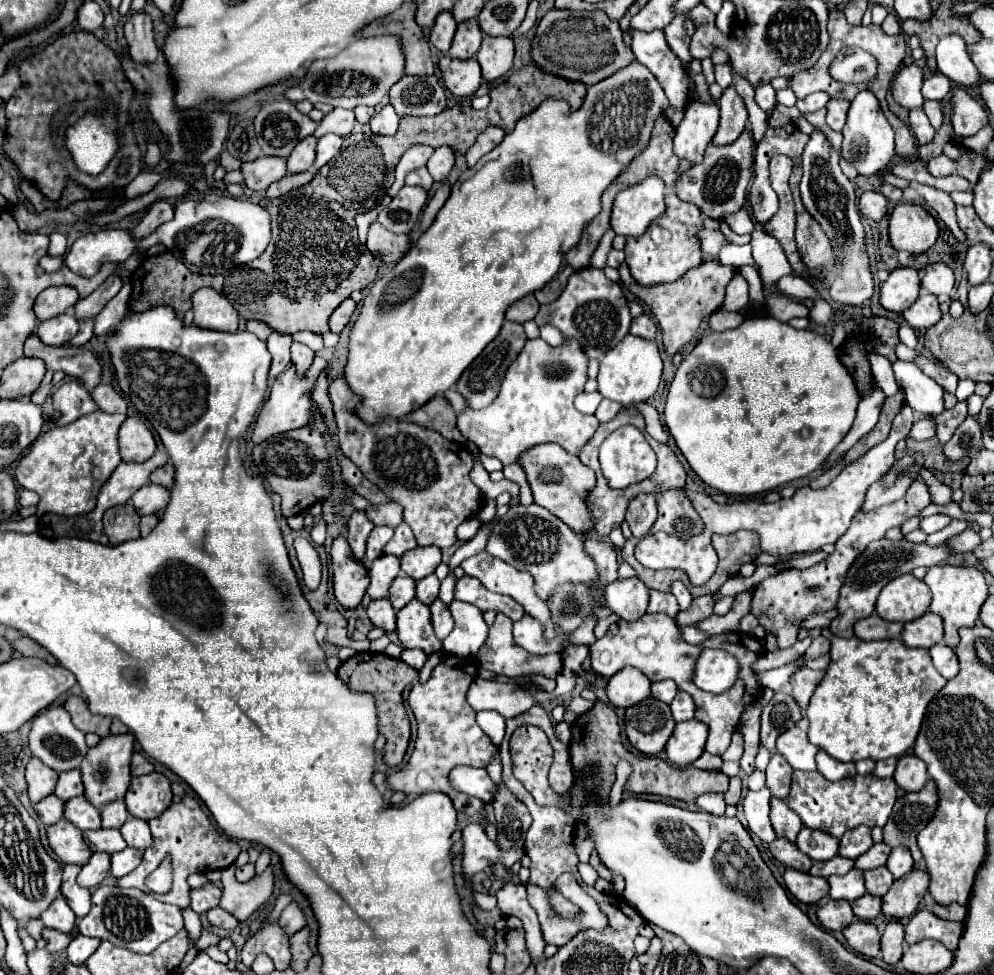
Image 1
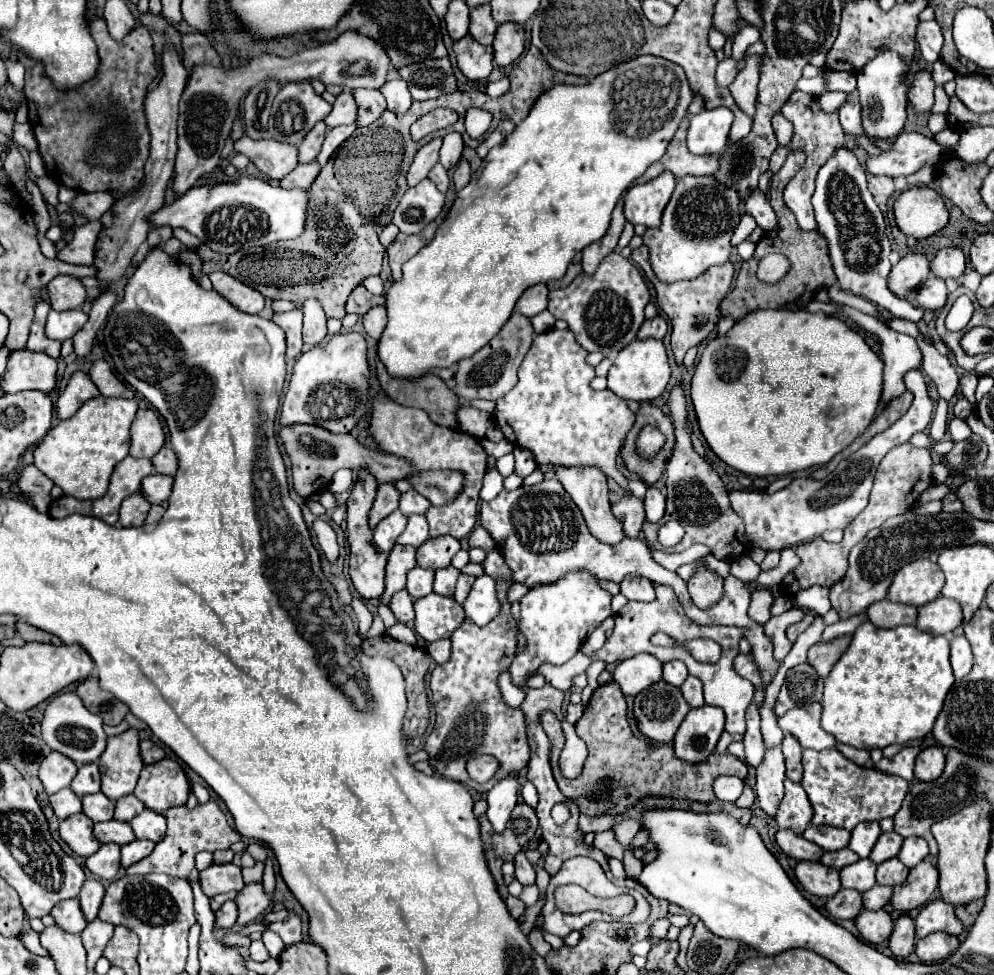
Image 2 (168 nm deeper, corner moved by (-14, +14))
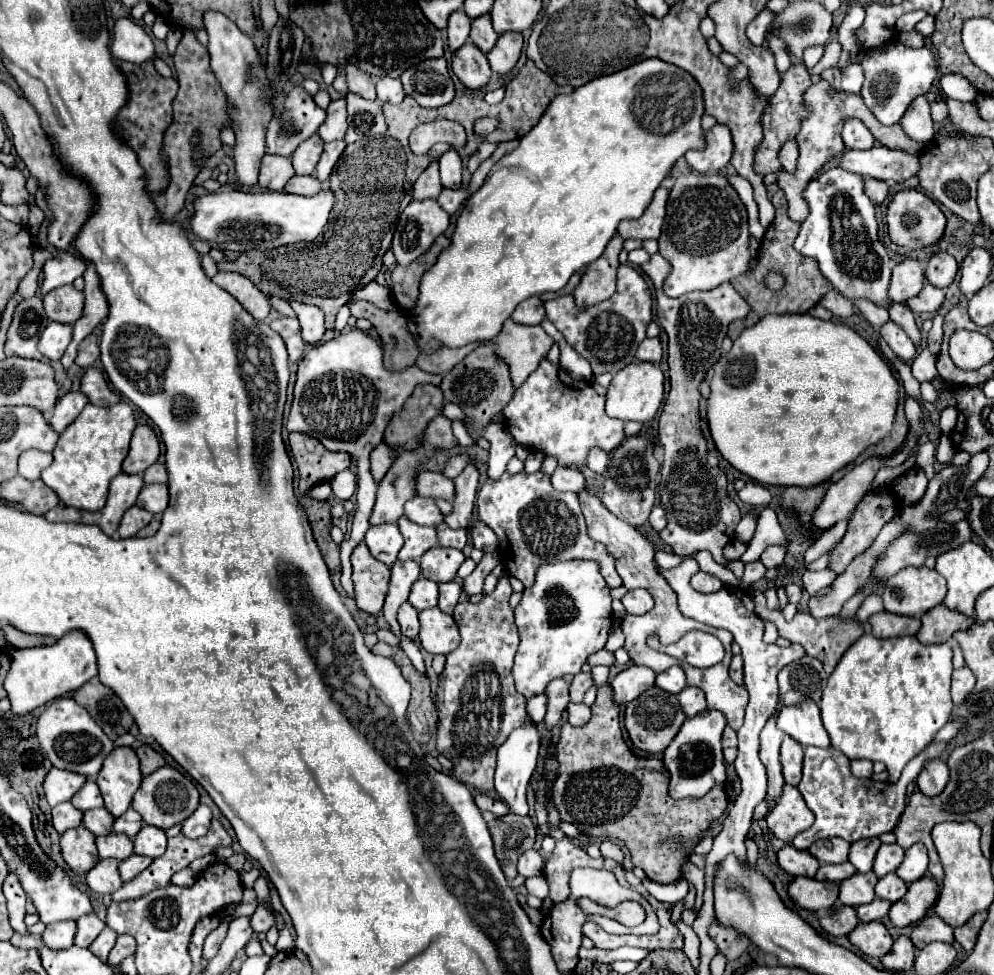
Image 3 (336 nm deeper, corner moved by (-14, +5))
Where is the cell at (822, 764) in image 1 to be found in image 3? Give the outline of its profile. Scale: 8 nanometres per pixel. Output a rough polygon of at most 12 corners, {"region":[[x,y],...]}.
{"region":[[867,759],[851,761],[855,777],[869,779],[873,763]]}

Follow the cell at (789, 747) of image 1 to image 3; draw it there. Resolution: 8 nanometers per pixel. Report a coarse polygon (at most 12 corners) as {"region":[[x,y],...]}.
{"region":[[815,701],[783,707],[777,727],[803,747],[829,747]]}

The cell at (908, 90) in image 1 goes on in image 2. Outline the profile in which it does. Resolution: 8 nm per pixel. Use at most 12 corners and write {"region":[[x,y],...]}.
{"region":[[919,70],[909,86],[909,104],[931,112],[935,82],[929,70]]}

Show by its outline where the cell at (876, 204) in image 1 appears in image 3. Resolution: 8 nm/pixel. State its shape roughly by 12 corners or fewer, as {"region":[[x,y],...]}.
{"region":[[865,179],[865,195],[873,203],[883,203],[887,185],[877,179]]}

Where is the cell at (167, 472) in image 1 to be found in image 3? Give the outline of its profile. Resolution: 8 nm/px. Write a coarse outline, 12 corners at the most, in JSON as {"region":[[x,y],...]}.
{"region":[[161,463],[143,473],[145,483],[167,483],[167,469]]}

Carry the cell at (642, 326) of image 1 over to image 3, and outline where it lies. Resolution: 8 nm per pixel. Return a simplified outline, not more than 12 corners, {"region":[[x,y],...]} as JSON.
{"region":[[645,339],[637,349],[639,361],[659,363],[663,357],[661,341]]}

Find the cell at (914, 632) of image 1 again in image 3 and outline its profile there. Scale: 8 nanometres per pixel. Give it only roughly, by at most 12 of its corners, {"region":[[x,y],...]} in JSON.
{"region":[[937,605],[921,617],[923,645],[947,643],[975,619]]}

